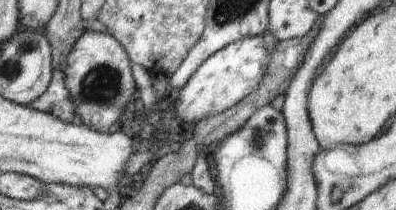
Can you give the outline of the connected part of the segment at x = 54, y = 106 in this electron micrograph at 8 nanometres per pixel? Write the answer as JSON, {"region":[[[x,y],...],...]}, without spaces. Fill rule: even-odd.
{"region":[[[58,69],[51,75],[51,82],[48,89],[38,99],[35,99],[30,106],[41,112],[54,115],[66,123],[82,124],[81,119],[76,115],[76,107],[66,89],[64,78],[66,75],[62,69]]]}

